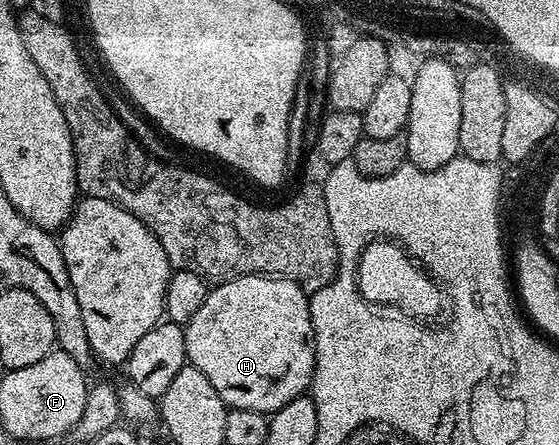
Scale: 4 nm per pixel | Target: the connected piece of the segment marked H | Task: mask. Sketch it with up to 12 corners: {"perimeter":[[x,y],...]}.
{"perimeter":[[291,279],[219,282],[184,327],[227,408],[307,394],[310,300]]}

